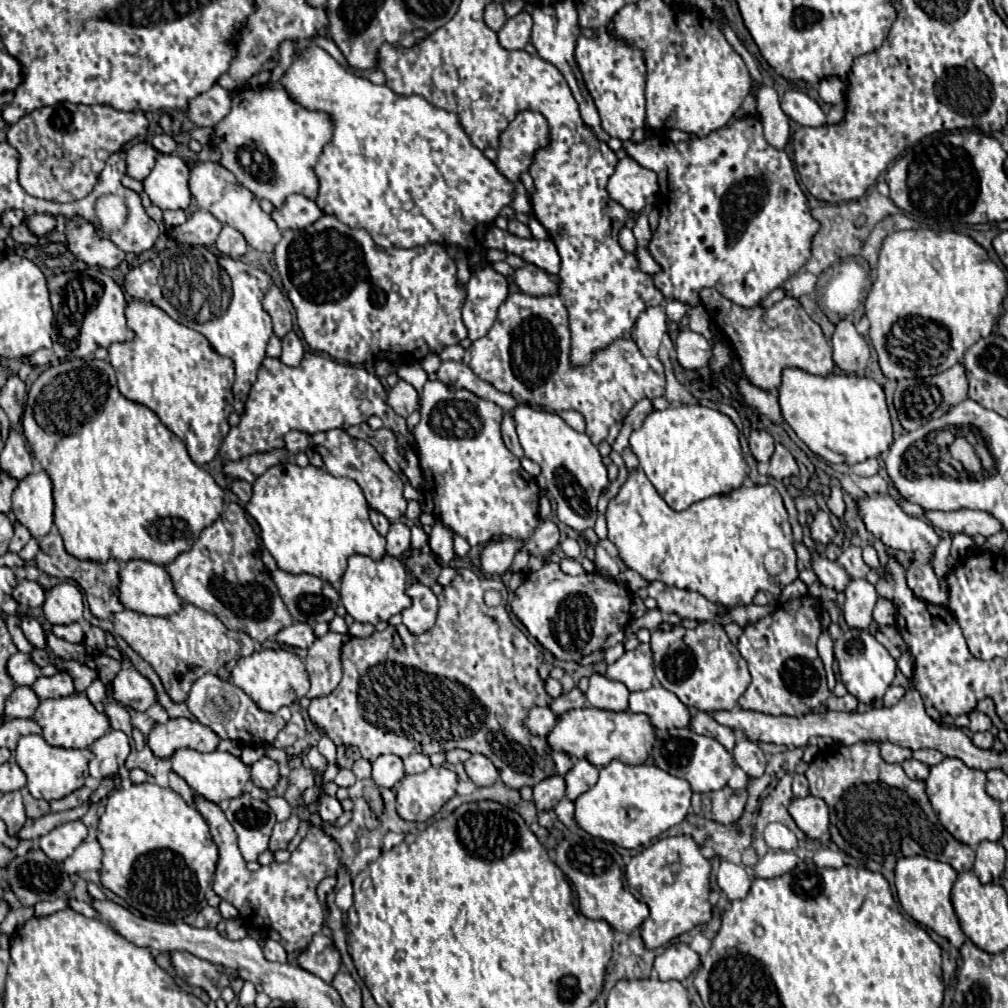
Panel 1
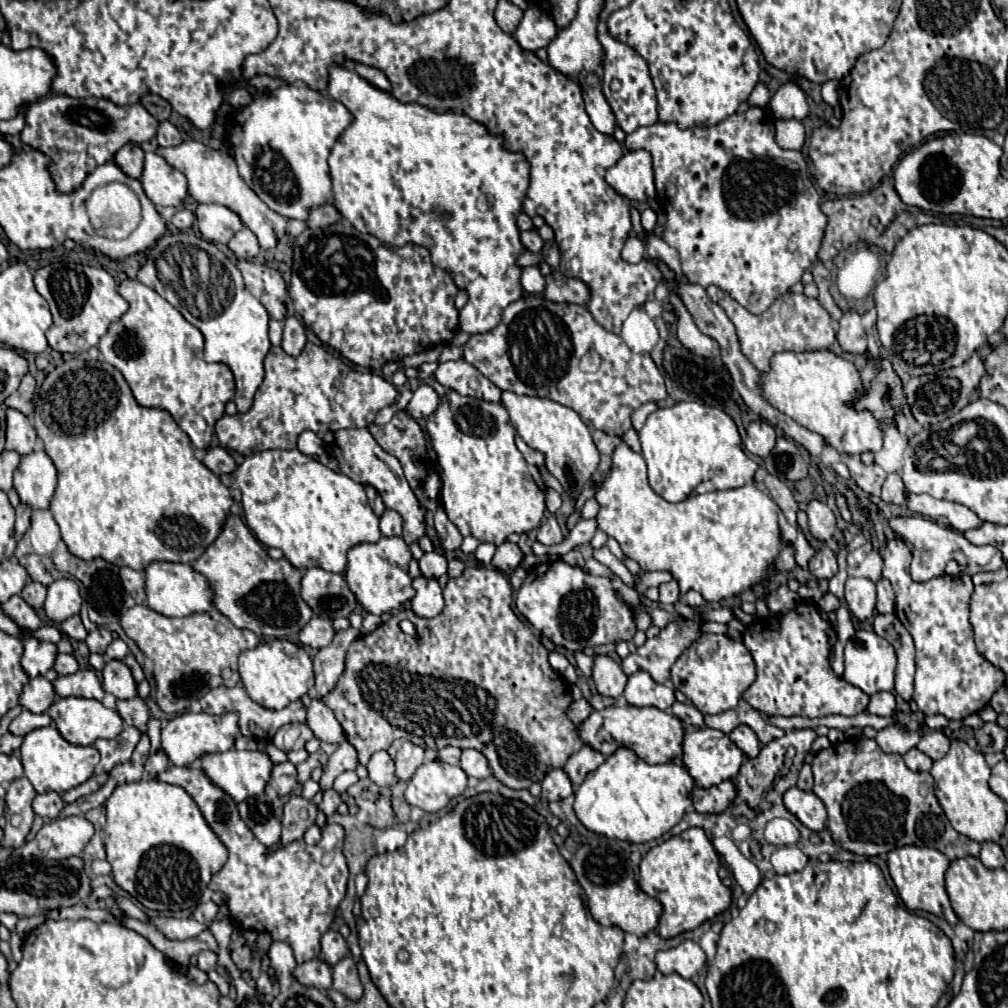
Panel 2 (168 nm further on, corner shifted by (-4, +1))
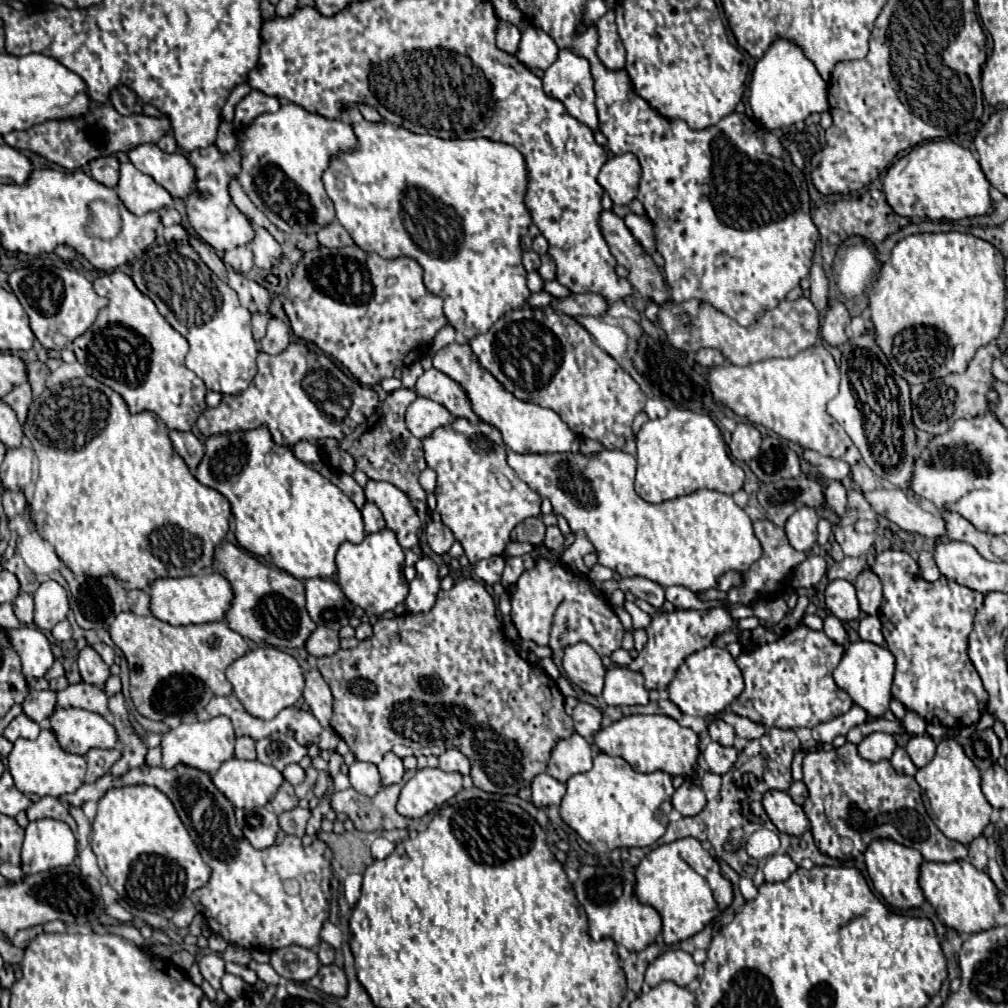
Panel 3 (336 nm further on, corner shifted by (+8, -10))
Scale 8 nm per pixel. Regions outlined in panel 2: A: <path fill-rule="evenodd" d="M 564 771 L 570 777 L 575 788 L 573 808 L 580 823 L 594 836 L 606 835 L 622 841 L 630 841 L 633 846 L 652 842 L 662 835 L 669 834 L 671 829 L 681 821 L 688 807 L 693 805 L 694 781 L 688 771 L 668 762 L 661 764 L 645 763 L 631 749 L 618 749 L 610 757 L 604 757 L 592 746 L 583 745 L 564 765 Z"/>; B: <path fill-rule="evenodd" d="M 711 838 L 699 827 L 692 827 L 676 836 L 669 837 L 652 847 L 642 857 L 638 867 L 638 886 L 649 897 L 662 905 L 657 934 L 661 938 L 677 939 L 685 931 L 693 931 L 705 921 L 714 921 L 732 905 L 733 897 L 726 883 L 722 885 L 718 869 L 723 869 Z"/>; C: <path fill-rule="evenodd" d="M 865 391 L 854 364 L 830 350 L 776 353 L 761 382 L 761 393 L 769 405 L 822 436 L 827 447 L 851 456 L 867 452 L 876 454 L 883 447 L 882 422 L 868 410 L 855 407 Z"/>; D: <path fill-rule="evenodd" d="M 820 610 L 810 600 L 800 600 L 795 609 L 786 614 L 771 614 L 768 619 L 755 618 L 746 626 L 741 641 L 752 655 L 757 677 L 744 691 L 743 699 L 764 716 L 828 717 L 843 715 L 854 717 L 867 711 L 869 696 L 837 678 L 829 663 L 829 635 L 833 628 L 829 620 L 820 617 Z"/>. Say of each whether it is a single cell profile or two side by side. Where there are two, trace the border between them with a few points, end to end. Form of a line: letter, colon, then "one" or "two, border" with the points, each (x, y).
A: two, border (606, 757), (590, 772), (575, 788)
B: one
C: one
D: one

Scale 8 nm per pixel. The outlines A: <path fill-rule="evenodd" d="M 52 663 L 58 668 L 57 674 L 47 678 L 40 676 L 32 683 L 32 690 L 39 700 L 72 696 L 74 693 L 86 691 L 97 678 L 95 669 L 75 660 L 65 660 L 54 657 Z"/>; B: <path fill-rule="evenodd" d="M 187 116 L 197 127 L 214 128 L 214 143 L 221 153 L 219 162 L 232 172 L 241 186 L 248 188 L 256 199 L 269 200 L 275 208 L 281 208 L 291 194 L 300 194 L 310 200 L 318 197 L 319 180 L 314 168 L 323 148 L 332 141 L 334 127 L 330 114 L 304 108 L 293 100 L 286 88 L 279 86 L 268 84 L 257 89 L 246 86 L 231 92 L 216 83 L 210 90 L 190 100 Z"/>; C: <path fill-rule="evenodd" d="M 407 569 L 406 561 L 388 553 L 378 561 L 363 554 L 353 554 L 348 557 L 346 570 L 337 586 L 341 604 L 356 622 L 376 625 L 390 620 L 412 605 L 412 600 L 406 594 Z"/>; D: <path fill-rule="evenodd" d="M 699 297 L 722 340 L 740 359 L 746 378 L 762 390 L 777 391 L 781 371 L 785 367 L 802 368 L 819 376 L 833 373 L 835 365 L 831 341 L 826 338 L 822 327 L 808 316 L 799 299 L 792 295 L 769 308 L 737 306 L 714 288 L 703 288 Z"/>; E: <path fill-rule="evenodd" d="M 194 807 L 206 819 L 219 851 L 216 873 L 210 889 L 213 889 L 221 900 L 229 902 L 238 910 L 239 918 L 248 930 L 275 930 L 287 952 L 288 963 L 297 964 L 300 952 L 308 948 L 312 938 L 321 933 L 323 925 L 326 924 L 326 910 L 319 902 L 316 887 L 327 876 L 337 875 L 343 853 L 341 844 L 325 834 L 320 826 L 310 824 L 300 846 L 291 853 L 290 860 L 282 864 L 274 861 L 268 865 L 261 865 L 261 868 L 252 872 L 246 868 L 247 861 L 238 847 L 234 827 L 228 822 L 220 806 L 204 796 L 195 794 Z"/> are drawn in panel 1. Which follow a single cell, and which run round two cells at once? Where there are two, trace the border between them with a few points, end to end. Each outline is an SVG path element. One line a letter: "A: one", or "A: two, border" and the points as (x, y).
A: two, border (58, 671), (64, 670), (71, 675), (76, 692)
B: two, border (232, 92), (230, 95), (231, 106), (229, 112), (212, 126)
C: one
D: one
E: one

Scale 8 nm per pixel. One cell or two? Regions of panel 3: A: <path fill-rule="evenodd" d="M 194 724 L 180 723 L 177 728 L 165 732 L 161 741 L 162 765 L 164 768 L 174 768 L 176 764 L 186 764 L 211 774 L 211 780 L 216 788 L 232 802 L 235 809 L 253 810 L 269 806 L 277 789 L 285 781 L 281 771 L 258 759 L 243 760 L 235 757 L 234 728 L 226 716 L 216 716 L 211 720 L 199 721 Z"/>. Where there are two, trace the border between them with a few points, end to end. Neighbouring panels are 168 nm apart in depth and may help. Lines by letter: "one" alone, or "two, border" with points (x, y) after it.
A: two, border (235, 757), (228, 759), (211, 775)

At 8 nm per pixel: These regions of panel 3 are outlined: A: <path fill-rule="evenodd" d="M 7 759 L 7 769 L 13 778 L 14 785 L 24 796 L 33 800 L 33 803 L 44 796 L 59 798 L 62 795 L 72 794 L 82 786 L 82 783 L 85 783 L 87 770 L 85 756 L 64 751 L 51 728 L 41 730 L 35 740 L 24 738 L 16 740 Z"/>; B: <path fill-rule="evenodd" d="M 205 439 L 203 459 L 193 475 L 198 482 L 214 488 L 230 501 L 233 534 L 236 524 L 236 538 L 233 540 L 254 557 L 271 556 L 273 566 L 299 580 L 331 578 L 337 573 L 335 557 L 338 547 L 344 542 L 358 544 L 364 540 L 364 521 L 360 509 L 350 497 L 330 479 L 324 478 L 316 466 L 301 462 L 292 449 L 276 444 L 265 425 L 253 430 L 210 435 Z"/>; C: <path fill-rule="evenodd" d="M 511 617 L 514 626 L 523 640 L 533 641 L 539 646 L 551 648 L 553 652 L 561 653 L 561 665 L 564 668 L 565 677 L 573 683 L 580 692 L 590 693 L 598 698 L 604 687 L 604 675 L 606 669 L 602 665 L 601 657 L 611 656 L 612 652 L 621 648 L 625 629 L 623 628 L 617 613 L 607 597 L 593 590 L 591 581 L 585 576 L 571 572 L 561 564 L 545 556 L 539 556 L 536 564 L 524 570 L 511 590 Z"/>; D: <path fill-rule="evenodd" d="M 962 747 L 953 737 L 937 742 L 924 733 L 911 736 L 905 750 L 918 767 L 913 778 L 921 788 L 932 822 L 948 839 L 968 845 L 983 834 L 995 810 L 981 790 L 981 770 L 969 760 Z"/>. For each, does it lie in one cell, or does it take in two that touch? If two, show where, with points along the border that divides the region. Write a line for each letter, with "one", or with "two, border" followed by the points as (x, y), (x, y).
A: one
B: one
C: two, border (561, 653), (566, 646), (583, 641), (601, 656)
D: two, border (937, 742), (933, 756), (918, 768)

